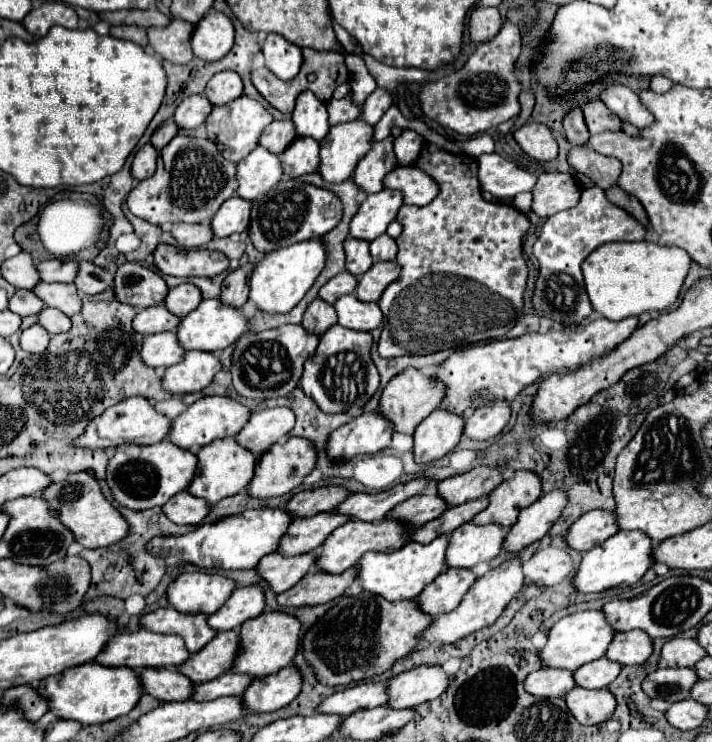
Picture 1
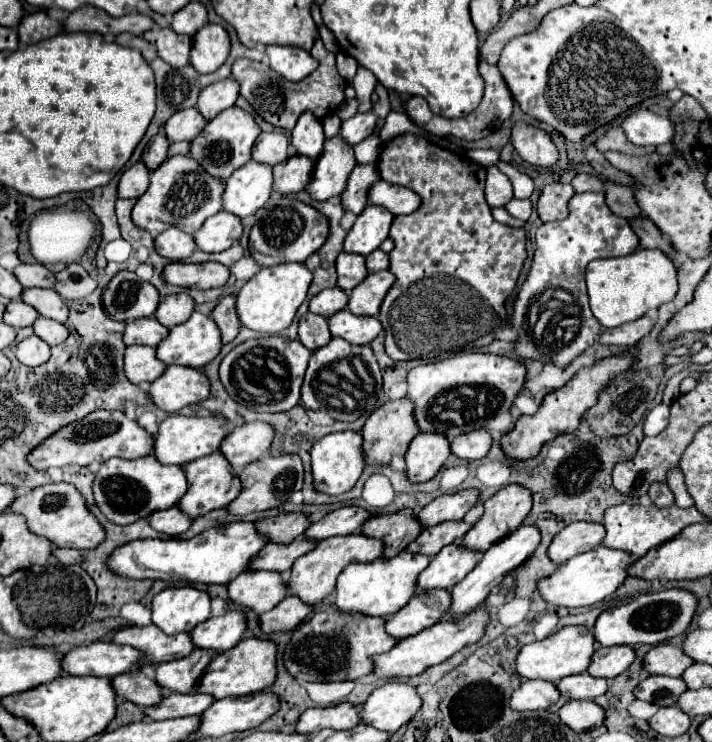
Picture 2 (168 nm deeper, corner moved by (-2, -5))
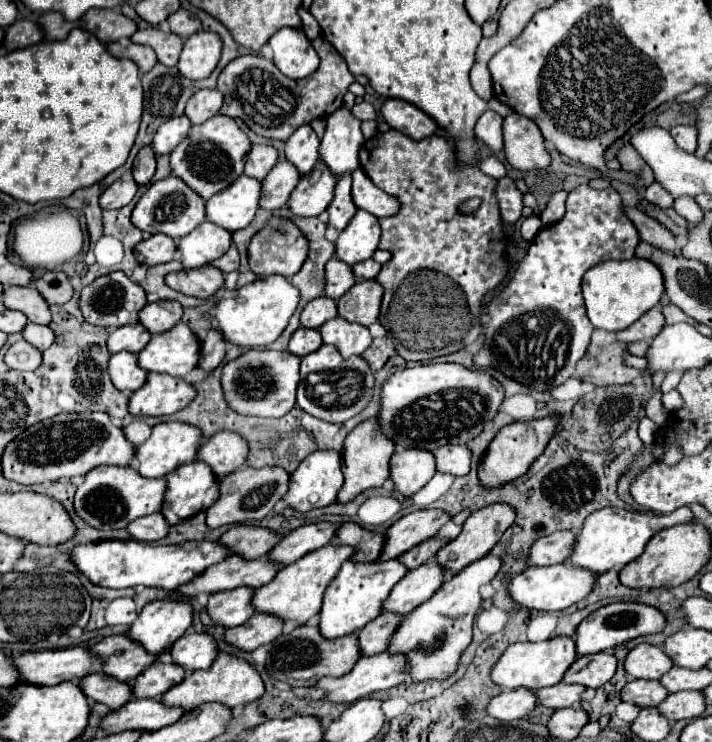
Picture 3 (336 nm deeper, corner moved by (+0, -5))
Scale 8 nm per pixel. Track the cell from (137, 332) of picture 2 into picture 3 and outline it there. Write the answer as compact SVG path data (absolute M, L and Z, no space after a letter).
M140 323L138 325L124 325L124 327L110 331L106 347L110 353L118 353L118 351L140 353L148 345L150 337L152 335Z

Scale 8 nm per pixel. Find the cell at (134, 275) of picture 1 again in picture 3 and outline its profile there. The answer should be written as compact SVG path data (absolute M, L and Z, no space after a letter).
M114 271L110 275L102 275L94 279L90 285L86 285L80 293L78 307L84 315L84 321L90 325L100 325L100 327L122 327L122 325L136 325L138 323L138 311L146 305L146 293L144 289L130 281L122 271Z

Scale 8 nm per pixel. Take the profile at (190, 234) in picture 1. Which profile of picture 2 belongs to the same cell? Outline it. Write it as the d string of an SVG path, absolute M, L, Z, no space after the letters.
M172 227L156 237L156 251L170 261L184 261L196 251L196 243L192 235Z

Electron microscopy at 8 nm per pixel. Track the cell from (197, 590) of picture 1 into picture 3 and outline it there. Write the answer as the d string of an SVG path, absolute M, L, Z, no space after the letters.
M152 601L130 625L126 637L152 655L162 655L192 625L192 607L182 601Z

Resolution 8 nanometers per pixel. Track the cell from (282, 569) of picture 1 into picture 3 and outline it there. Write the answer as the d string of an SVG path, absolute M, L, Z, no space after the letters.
M238 587L234 591L218 591L208 597L206 611L210 619L222 627L238 627L242 625L250 615L254 615L254 609L250 605L254 589Z

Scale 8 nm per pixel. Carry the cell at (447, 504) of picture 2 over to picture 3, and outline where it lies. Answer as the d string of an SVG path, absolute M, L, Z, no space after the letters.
M424 509L414 511L410 515L400 517L384 537L384 547L378 561L396 559L398 555L406 553L408 549L416 547L418 543L436 535L436 531L448 521L450 517L440 509Z

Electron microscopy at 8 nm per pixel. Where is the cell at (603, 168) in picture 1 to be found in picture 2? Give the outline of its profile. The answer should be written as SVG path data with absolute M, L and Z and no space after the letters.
M604 181L604 195L606 195L608 207L616 215L620 215L624 219L632 219L632 217L636 217L640 213L630 187L614 183L614 181Z

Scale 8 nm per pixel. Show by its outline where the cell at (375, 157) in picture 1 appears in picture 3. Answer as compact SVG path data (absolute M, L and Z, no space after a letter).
M342 175L338 179L338 183L336 183L334 199L328 205L328 225L338 229L338 231L342 231L348 225L348 221L354 217L354 213L356 213L356 205L352 201L350 187L352 187L352 177Z

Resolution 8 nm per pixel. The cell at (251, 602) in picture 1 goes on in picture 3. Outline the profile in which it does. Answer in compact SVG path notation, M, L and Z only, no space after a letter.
M208 633L184 635L170 647L172 663L180 665L188 673L198 669L208 669L216 653L218 653L216 641Z

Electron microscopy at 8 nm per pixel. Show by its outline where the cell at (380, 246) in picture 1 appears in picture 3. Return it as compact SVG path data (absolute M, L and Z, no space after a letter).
M366 259L366 261L362 261L362 263L356 263L354 267L352 267L352 271L354 271L354 277L358 279L358 281L362 281L362 279L374 279L376 275L378 275L378 271L380 271L380 263L376 263L374 259Z

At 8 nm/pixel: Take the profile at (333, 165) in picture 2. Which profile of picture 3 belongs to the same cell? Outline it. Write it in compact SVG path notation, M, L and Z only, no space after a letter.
M322 161L298 181L296 189L290 195L288 209L294 217L318 217L332 201L334 185L338 179L324 167Z

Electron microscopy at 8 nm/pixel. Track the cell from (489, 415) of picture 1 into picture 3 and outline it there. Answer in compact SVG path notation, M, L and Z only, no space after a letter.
M444 445L434 453L434 457L436 457L436 471L440 473L460 477L470 471L470 451L466 445Z

